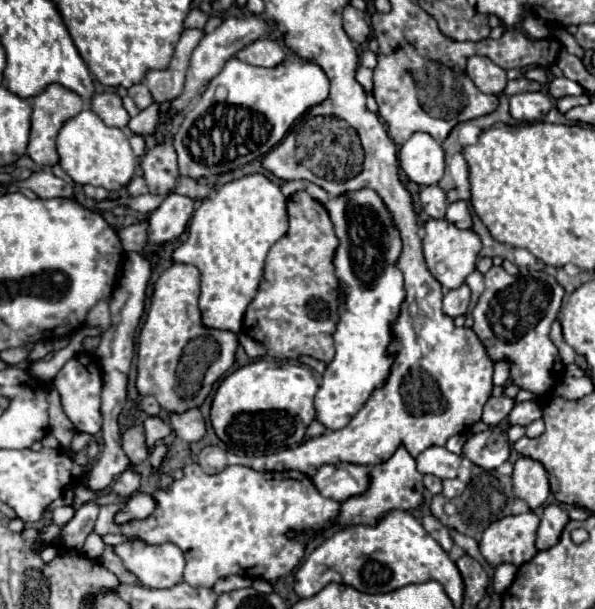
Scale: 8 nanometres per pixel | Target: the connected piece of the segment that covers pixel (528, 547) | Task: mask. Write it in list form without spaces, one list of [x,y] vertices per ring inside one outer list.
[[[525,512],[525,514],[517,514],[517,516],[507,516],[501,518],[497,522],[493,522],[481,536],[479,540],[479,550],[483,554],[483,558],[491,564],[491,566],[499,566],[499,564],[513,564],[513,566],[521,566],[525,562],[529,562],[535,554],[535,532],[539,528],[539,516],[535,512]]]

